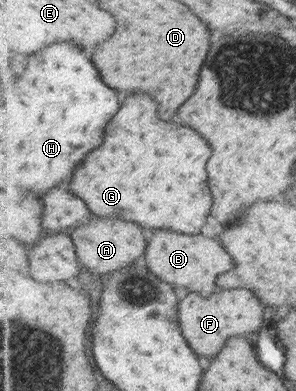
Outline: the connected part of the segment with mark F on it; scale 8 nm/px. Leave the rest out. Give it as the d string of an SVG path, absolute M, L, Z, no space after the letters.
M251 289L218 290L211 297L203 297L196 291L188 291L179 304L179 317L183 335L187 337L195 353L215 359L231 337L249 336L255 331L262 330L265 325L265 305Z

